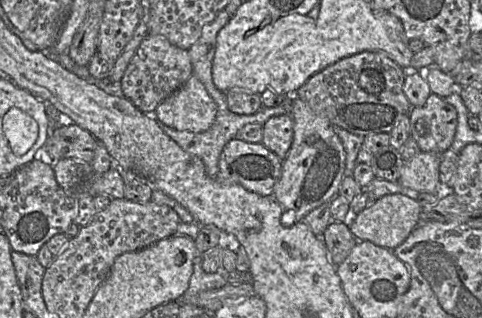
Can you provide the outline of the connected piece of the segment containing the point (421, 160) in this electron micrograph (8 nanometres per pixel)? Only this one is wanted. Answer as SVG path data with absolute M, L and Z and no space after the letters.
M423 152L404 161L398 180L403 189L436 194L438 199L452 193L444 189L439 179L439 166L442 153Z

